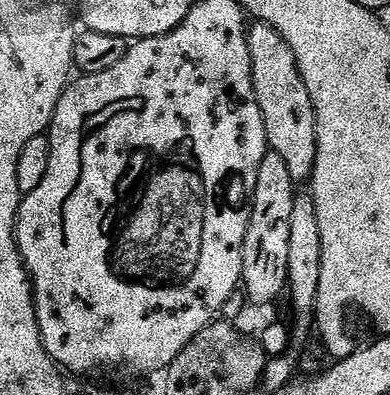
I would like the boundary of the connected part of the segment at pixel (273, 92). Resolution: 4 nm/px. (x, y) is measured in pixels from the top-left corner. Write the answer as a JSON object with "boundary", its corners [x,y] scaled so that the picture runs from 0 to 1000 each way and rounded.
{"boundary":[[[649,56],[636,71],[636,111],[646,144],[646,203],[662,276],[672,276],[672,306],[682,316],[682,347],[695,382],[713,387],[744,428],[749,456],[779,468],[797,456],[810,425],[815,337],[810,334],[810,278],[785,225],[785,205],[764,175],[754,124],[687,58]]]}

